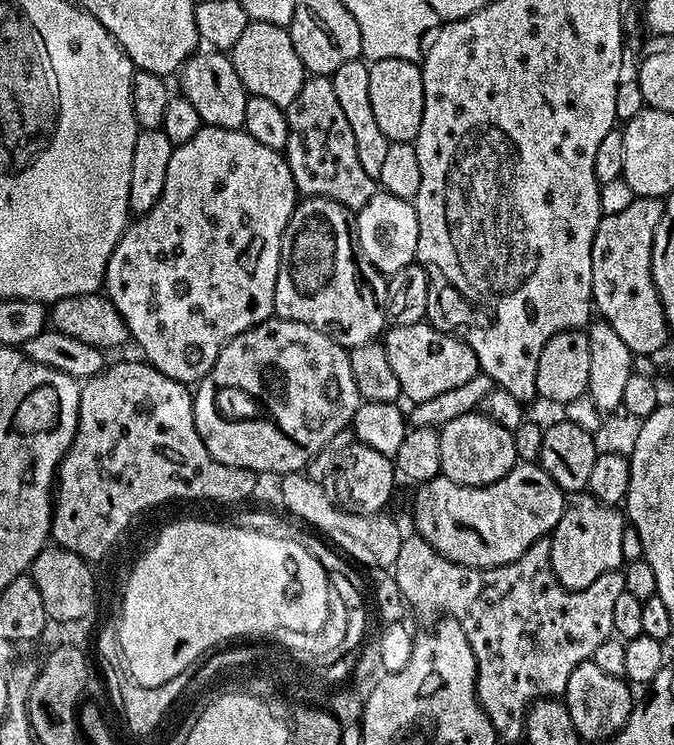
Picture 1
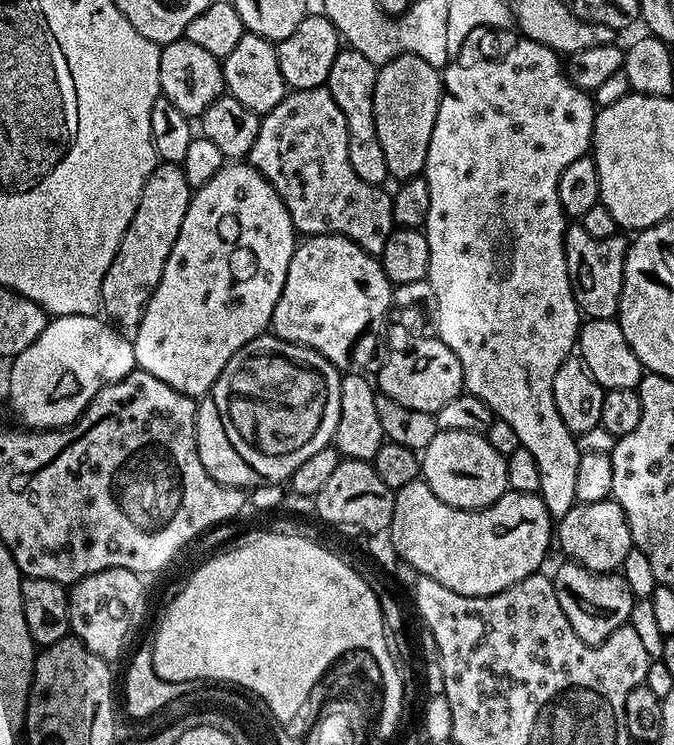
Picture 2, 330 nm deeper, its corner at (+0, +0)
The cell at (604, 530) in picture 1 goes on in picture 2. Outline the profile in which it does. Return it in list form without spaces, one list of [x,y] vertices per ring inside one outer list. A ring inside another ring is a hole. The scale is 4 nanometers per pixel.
[[[575,562],[563,563],[551,573],[552,585],[558,594],[558,606],[562,606],[562,614],[566,614],[566,622],[570,622],[582,642],[598,645],[631,621],[637,599],[619,571],[591,572]]]

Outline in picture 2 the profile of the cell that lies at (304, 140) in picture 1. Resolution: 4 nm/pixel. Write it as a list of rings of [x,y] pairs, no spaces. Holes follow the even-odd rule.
[[[327,86],[310,90],[292,90],[284,95],[274,110],[263,113],[260,118],[258,139],[246,157],[247,163],[261,172],[274,186],[282,198],[297,233],[309,236],[344,236],[354,241],[371,256],[379,257],[390,234],[394,231],[392,222],[391,195],[379,184],[367,184],[354,174],[350,166],[346,114],[338,110],[338,102]]]

